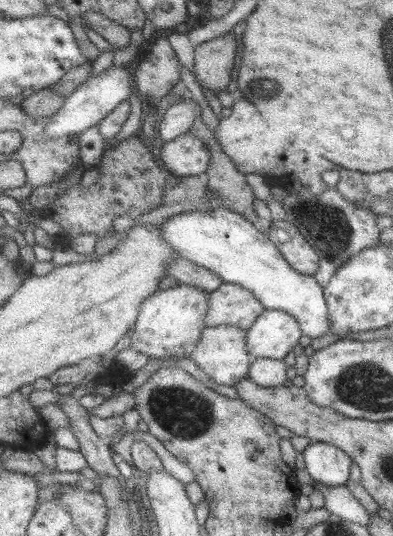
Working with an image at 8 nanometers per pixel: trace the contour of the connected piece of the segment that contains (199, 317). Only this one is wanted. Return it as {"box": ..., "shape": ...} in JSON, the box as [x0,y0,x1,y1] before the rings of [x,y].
{"box":[130,283,211,359],"shape":[[[179,283],[176,287],[156,291],[140,305],[135,330],[130,337],[130,349],[157,359],[191,358],[207,326],[210,304],[211,292],[195,285]]]}

